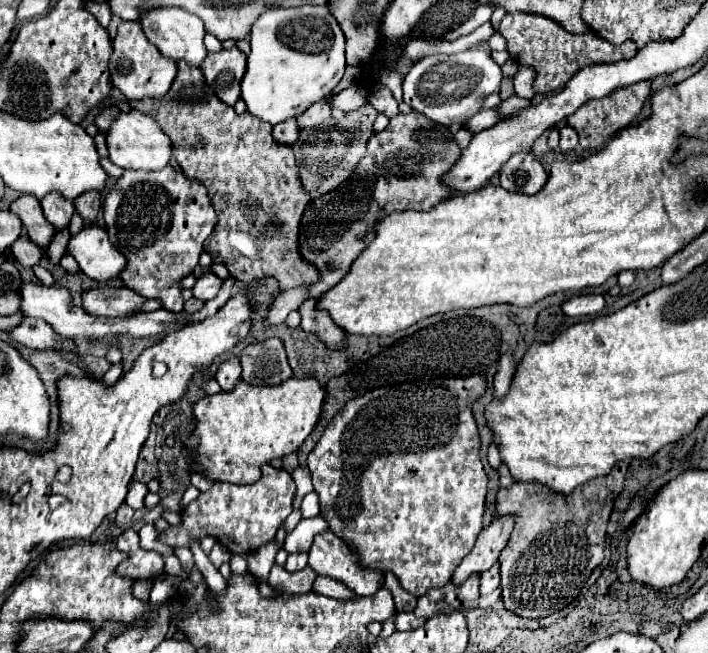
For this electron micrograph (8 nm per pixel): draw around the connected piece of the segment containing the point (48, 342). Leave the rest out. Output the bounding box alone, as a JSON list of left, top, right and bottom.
[8,318,74,352]

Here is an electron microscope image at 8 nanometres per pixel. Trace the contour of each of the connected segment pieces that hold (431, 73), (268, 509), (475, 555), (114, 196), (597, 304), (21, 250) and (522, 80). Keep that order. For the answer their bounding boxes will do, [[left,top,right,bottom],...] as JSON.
[[404,48,500,126],[160,464,296,554],[452,516,514,584],[104,166,218,314],[562,294,604,316],[10,236,42,266],[514,66,536,100]]

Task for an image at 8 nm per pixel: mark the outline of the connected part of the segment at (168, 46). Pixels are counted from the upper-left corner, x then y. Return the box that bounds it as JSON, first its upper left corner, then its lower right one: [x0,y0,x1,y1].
[140,8,206,66]

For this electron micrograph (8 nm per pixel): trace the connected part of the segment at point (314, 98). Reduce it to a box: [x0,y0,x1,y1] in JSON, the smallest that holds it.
[240,4,344,126]

